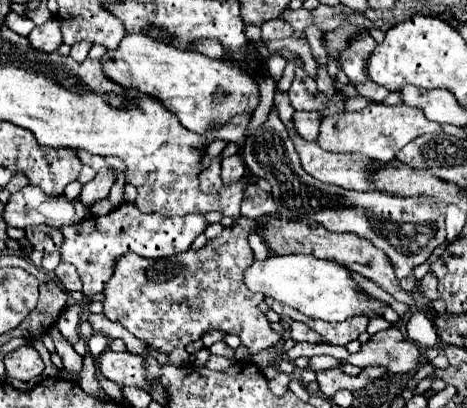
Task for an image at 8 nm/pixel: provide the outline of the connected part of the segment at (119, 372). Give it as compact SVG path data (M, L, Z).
M108 349L98 357L98 367L104 377L120 385L138 385L150 391L148 381L144 377L144 359L140 355L132 355L128 351L114 353Z

